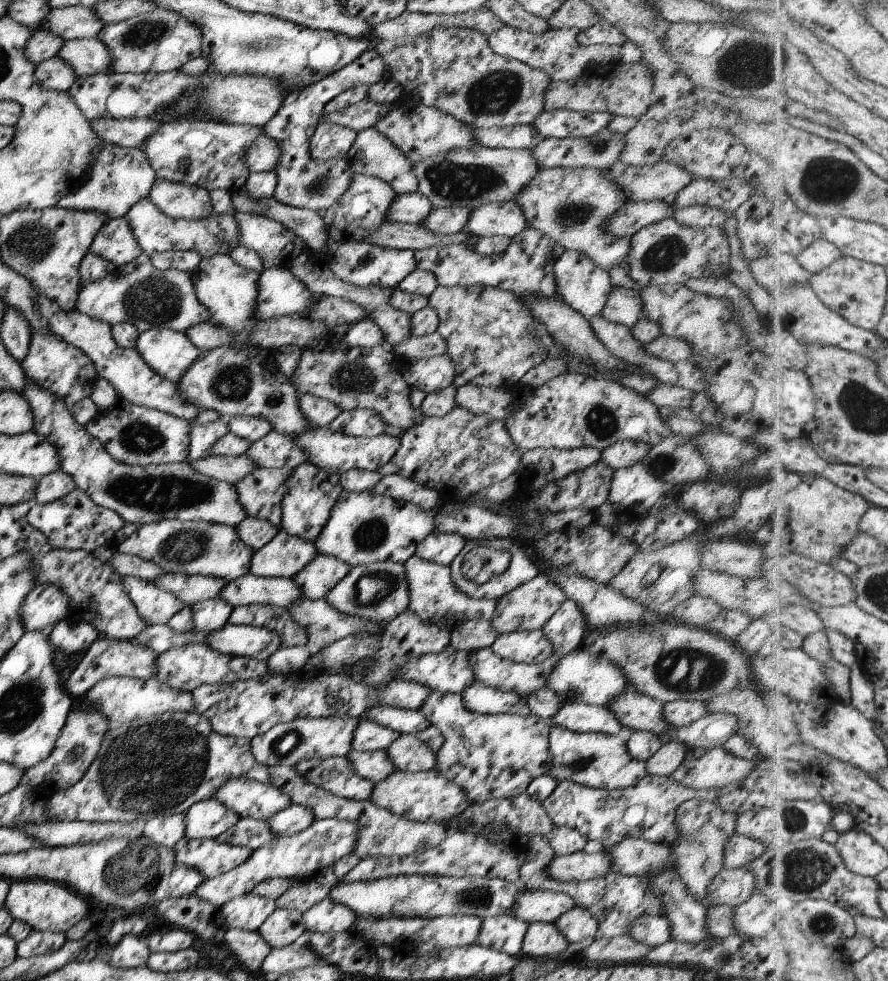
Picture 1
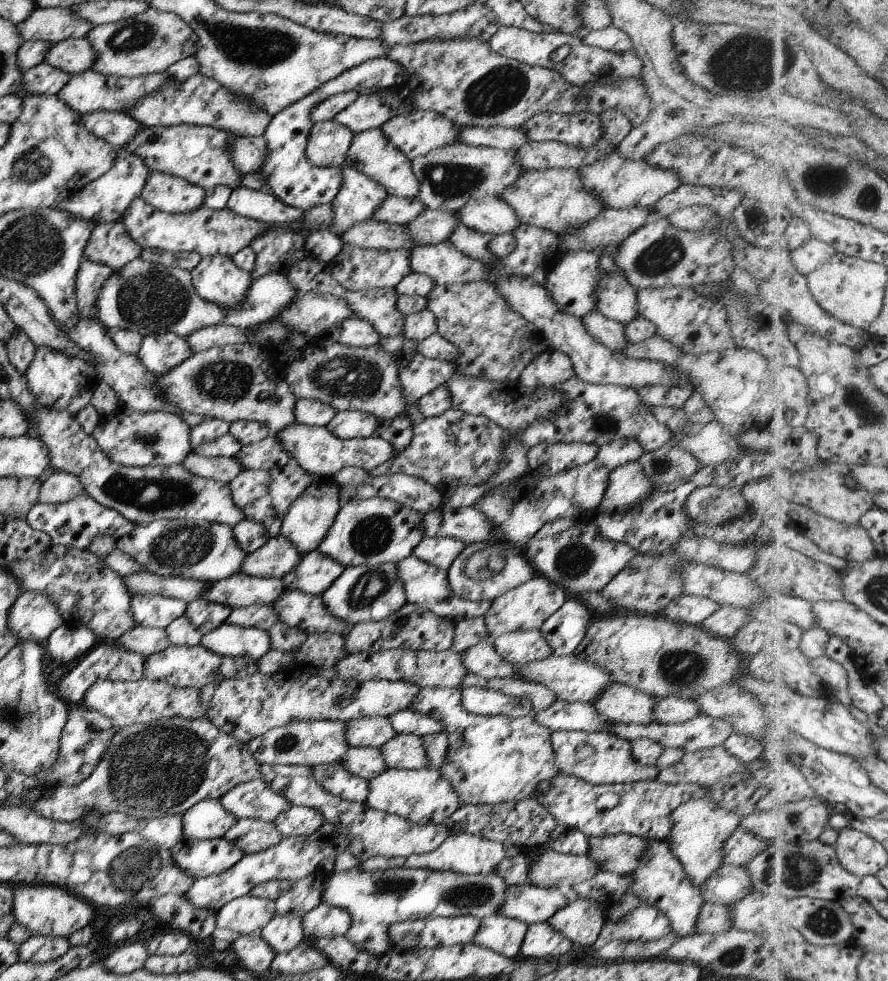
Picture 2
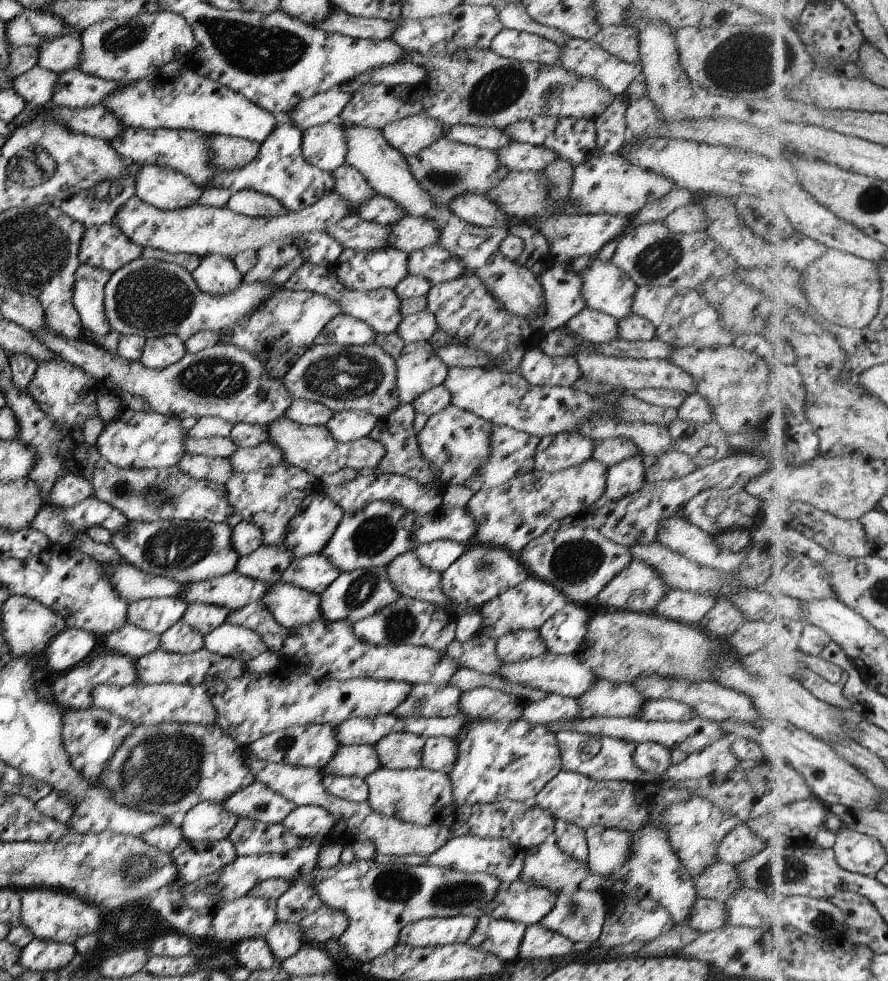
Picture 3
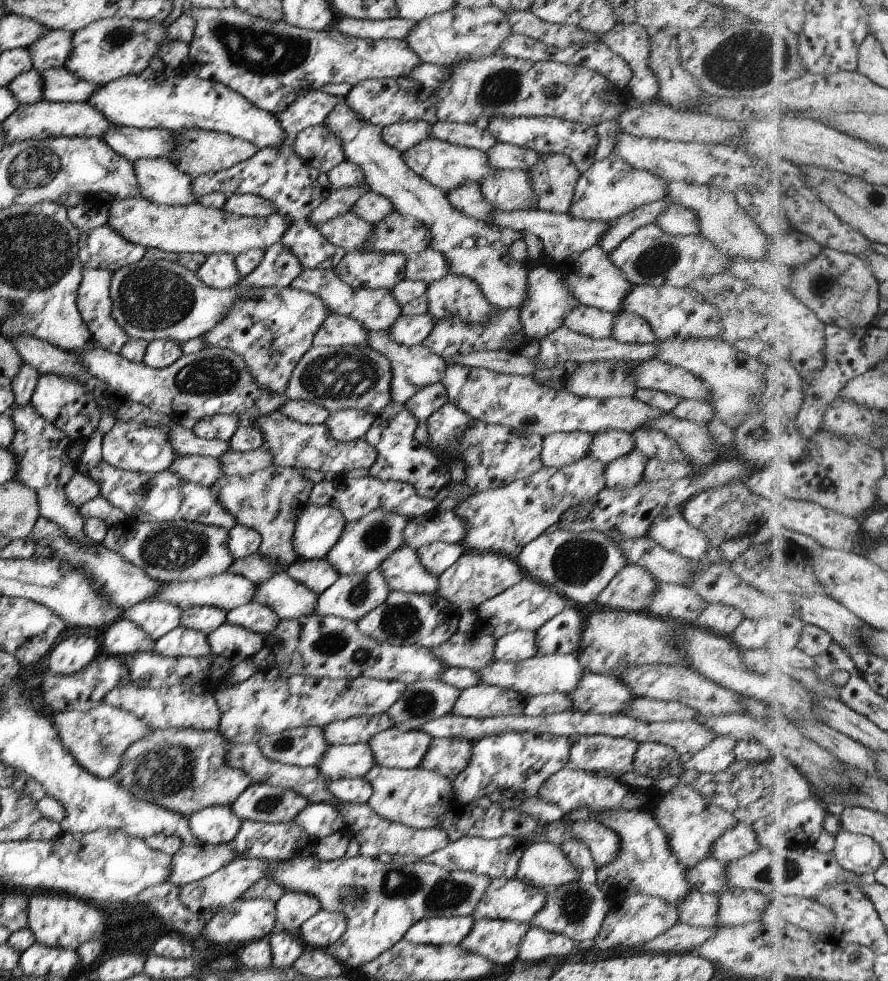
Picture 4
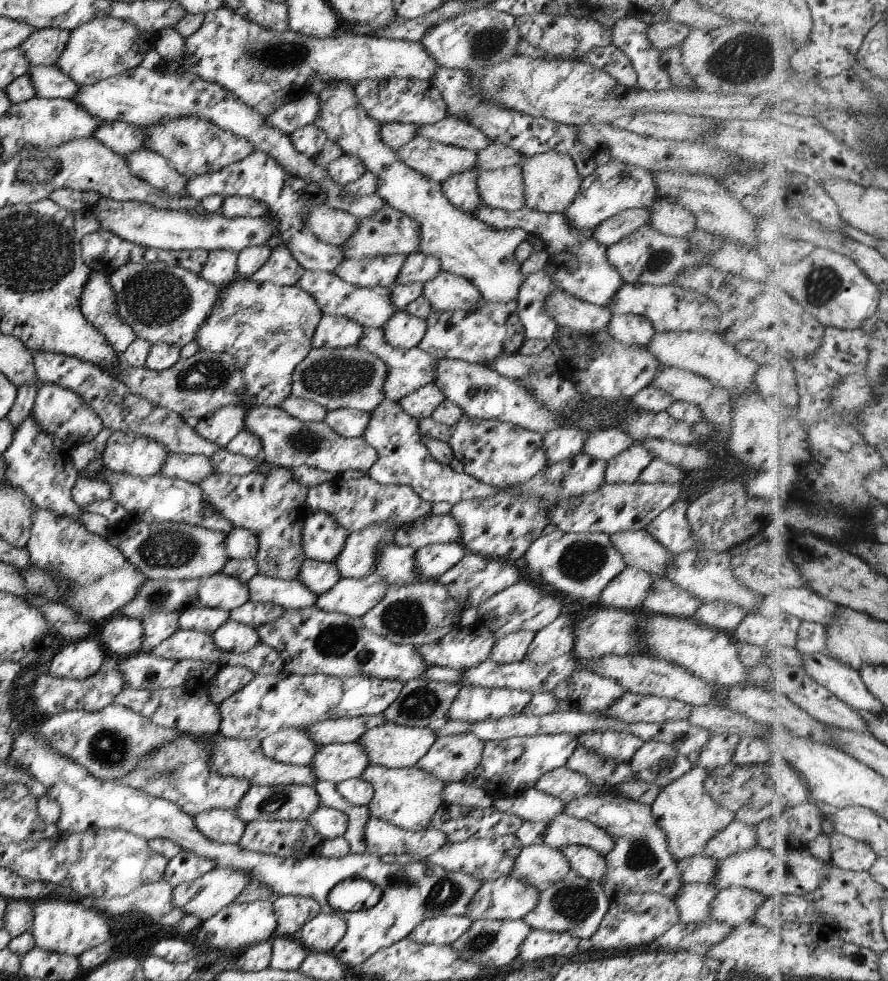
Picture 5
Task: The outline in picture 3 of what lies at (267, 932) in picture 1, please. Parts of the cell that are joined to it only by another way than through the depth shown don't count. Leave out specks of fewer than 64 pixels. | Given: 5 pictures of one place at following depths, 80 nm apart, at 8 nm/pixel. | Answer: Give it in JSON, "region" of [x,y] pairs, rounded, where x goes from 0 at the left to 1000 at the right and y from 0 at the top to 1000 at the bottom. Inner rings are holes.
{"region":[[[310,940],[296,956],[300,958],[311,983],[330,975],[341,960],[337,943],[328,941]]]}

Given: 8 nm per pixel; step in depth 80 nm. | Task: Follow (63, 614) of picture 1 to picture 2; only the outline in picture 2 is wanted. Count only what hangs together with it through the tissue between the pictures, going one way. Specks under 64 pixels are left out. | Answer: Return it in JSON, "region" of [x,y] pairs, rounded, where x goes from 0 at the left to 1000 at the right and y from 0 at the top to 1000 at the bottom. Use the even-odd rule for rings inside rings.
{"region":[[[28,602],[21,606],[8,627],[10,642],[19,653],[37,652],[42,656],[48,656],[70,634],[60,612],[44,603]]]}

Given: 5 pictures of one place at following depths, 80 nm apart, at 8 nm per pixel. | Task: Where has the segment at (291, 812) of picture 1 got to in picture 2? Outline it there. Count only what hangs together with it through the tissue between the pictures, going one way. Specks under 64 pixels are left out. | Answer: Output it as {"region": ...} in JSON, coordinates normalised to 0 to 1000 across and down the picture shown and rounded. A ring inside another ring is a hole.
{"region":[[[327,821],[310,834],[307,840],[319,853],[348,852],[355,848],[366,837],[363,830],[348,823]]]}

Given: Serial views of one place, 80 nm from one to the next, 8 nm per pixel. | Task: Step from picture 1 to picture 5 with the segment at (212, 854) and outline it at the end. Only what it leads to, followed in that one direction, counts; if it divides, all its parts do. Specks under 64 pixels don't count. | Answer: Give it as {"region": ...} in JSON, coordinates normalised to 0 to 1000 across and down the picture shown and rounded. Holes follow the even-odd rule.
{"region":[[[203,866],[188,878],[181,897],[191,901],[195,906],[200,901],[212,900],[222,894],[229,893],[240,885],[241,879],[239,877]]]}

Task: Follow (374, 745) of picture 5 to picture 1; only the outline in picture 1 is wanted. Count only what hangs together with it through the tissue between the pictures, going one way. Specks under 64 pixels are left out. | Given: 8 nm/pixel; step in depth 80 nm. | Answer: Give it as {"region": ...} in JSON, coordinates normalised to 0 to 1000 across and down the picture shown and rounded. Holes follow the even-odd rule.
{"region":[[[452,748],[434,767],[449,786],[481,787],[489,784],[491,777],[491,769],[463,748]]]}

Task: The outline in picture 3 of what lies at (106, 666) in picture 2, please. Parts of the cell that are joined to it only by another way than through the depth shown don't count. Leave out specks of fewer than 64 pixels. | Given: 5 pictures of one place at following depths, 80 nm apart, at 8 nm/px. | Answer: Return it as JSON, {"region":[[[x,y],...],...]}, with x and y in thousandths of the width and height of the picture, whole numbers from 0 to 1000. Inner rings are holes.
{"region":[[[125,664],[114,665],[114,667],[104,667],[102,670],[96,672],[91,677],[87,678],[65,687],[57,696],[56,702],[62,716],[71,725],[78,724],[96,724],[104,720],[104,703],[111,698],[130,698],[143,699],[152,695],[153,683],[151,673],[144,669],[126,666]]]}

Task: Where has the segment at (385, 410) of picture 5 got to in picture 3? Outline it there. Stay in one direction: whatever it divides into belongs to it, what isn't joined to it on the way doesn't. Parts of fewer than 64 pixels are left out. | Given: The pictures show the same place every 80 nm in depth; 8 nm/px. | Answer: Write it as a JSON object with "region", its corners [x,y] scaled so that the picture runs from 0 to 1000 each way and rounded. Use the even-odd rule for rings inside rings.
{"region":[[[449,411],[436,422],[423,425],[423,433],[418,436],[413,445],[432,455],[432,464],[428,467],[420,481],[422,483],[452,484],[465,488],[479,498],[488,498],[492,504],[499,504],[498,494],[491,490],[491,481],[484,478],[484,473],[475,466],[471,459],[468,442],[463,435],[467,424],[466,416],[458,411]]]}

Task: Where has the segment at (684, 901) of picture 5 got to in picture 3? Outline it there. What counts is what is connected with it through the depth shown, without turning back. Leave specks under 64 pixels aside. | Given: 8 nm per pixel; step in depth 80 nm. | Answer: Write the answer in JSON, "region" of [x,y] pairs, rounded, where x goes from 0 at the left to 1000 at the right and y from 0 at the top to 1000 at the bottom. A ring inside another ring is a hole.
{"region":[[[785,914],[776,925],[773,942],[787,951],[793,951],[816,942],[814,922],[796,914]]]}

